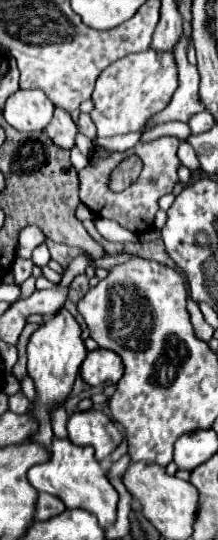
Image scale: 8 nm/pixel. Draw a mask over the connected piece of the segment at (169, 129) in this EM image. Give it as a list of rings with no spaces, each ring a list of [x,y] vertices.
[[[162,123],[162,125],[156,125],[154,129],[142,133],[140,141],[146,143],[146,141],[154,141],[156,137],[160,135],[176,135],[180,141],[186,141],[190,137],[190,127],[186,123]]]

